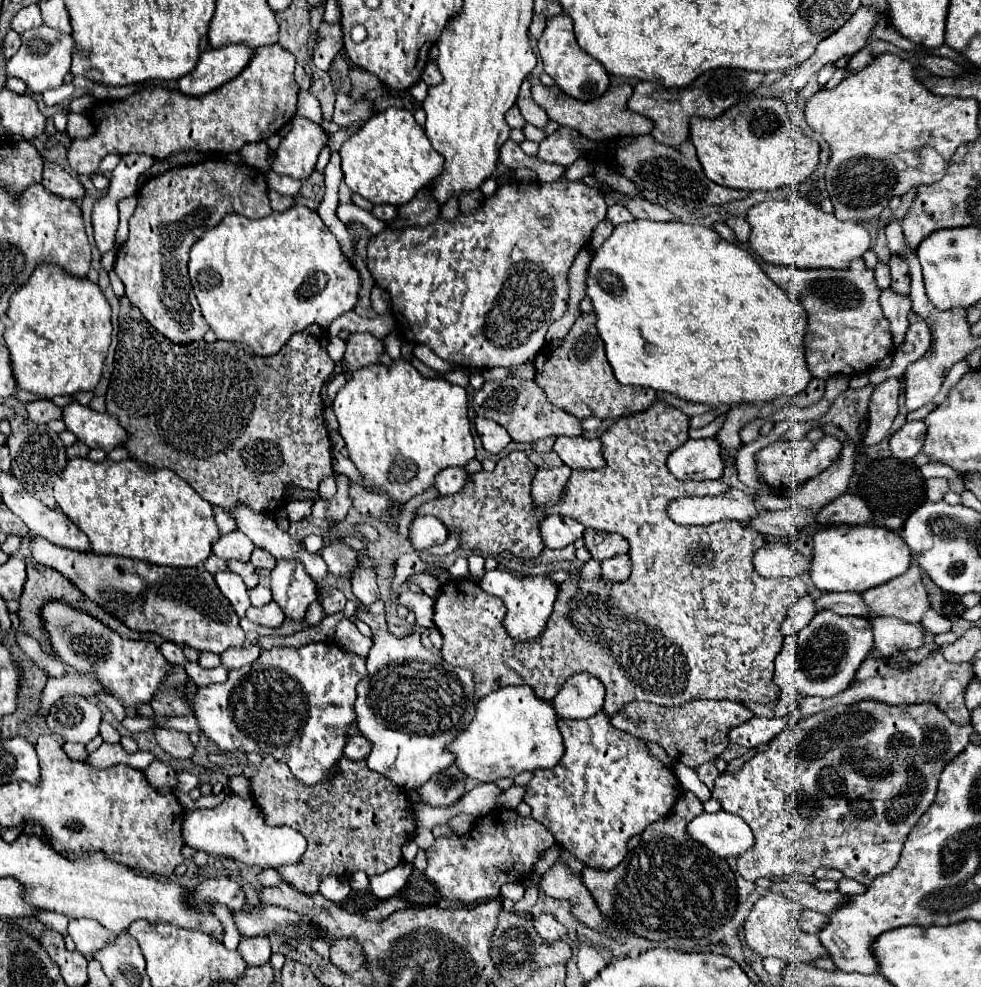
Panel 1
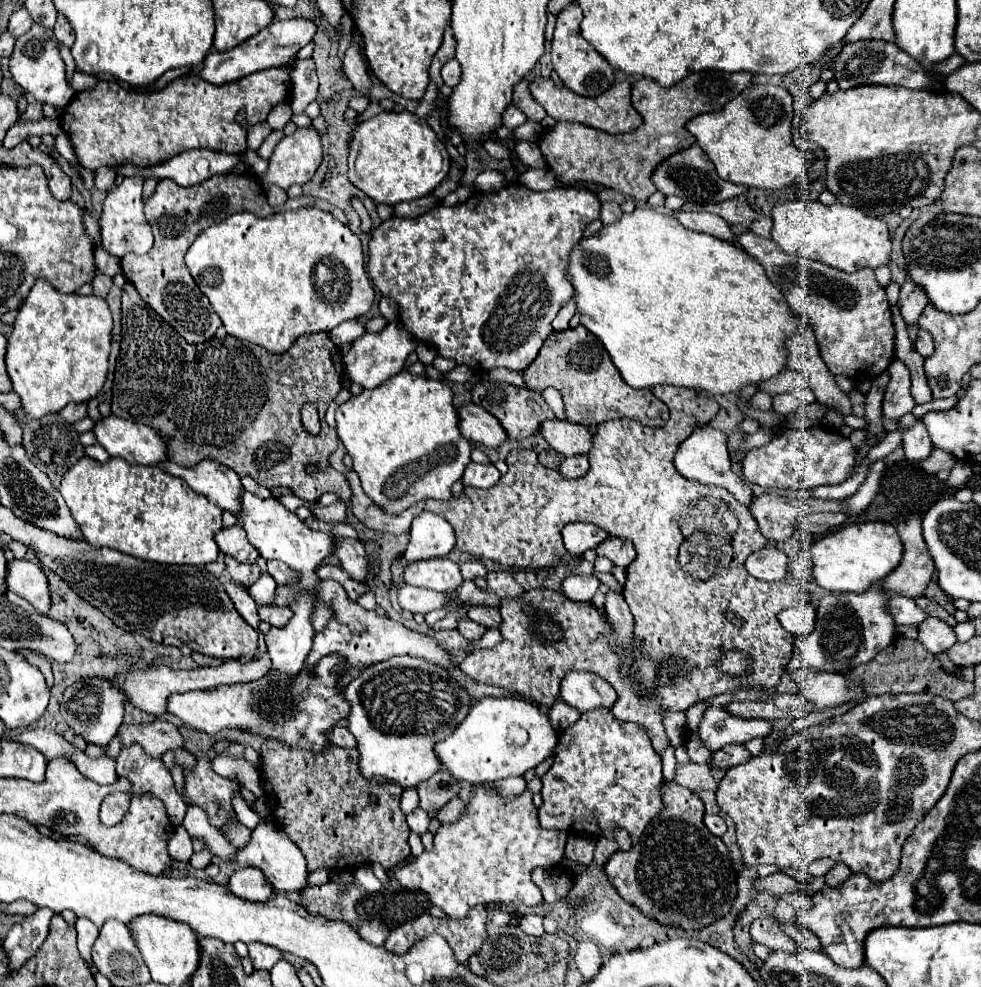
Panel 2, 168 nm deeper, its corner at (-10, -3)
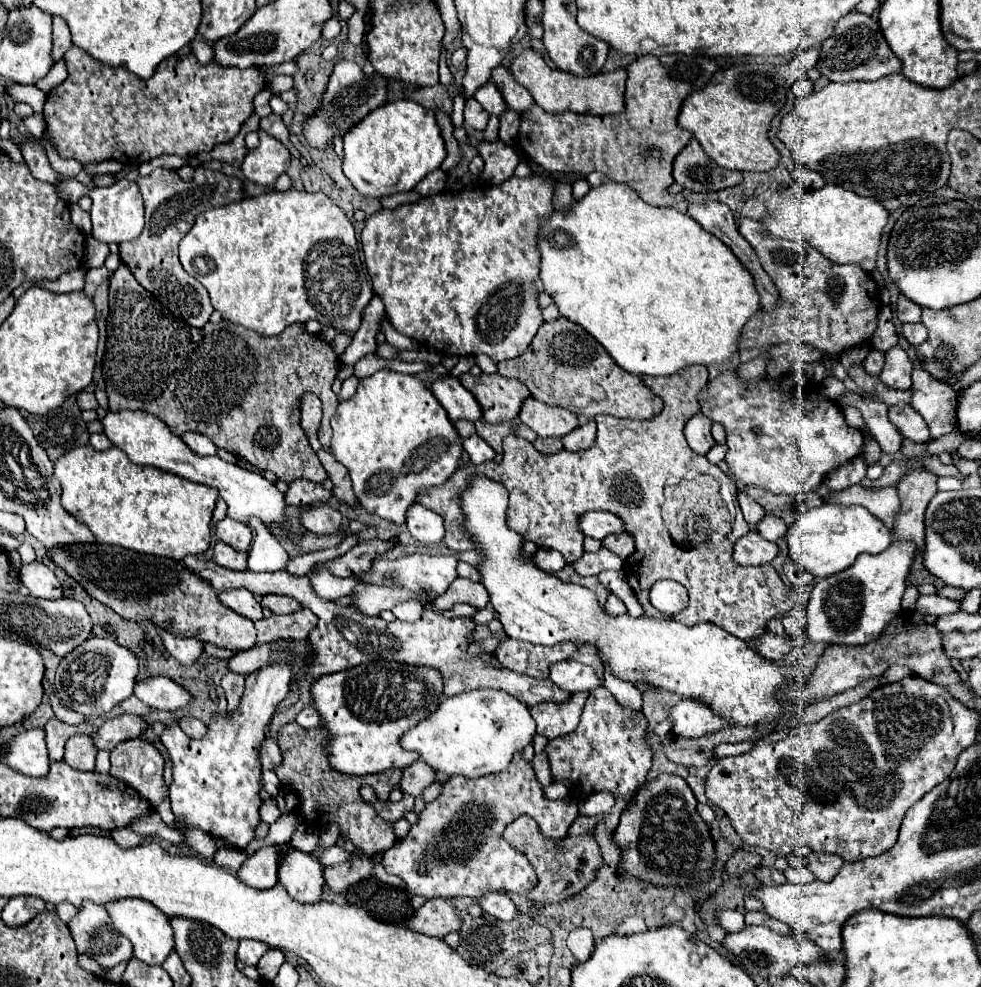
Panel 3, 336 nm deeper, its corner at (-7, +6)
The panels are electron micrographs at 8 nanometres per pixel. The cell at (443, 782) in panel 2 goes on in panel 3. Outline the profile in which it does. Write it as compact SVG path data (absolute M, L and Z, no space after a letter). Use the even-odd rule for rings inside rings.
M414 761L410 767L402 771L400 789L412 797L420 797L422 791L434 781L436 781L436 771L424 761Z

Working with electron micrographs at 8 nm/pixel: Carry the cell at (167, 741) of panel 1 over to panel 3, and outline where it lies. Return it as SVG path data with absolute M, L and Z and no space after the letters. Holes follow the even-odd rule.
M118 715L114 719L108 719L100 725L98 729L98 737L94 739L96 749L108 749L112 751L118 743L126 741L126 739L136 739L142 737L142 733L150 727L150 723L146 719L142 719L140 715Z

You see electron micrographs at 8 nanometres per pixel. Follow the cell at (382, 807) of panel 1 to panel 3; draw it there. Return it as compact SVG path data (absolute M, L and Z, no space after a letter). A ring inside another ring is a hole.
M296 721L286 723L280 727L276 735L276 743L282 751L282 763L274 769L274 773L280 779L280 785L284 791L294 793L298 799L296 811L308 825L332 825L338 823L340 835L350 839L354 847L362 849L368 855L380 855L386 853L392 843L396 843L394 835L394 823L382 819L376 809L360 799L358 789L362 785L372 785L380 801L388 801L388 795L394 787L400 785L402 771L390 769L376 775L344 775L336 773L336 769L330 767L328 755L326 755L326 731L324 729L304 729Z

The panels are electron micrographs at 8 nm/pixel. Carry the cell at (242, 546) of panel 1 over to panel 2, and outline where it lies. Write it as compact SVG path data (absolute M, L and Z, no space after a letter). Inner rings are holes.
M239 524L231 526L231 528L223 528L215 534L215 542L219 546L219 550L239 562L245 562L245 564L251 564L259 558L259 552L247 542L247 536L245 532L241 530Z

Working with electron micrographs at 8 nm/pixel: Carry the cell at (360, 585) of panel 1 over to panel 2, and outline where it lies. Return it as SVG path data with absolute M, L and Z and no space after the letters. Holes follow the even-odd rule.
M335 538L335 550L333 552L339 558L341 568L345 572L349 572L351 578L355 578L359 582L365 582L369 578L369 572L371 572L369 558L367 558L367 552L359 540Z

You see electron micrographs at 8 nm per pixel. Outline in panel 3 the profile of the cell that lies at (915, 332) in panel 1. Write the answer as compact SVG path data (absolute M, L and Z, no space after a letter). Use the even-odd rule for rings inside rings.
M904 323L902 333L912 345L920 345L928 337L928 329L922 323Z

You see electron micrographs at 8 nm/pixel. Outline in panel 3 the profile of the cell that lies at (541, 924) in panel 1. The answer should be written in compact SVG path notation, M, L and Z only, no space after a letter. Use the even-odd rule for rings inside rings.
M486 893L480 897L480 905L486 913L502 919L502 921L514 921L518 917L518 907L506 893Z

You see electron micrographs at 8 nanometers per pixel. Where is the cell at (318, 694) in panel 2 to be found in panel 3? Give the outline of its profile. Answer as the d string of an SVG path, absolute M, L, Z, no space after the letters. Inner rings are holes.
M148 677L144 681L138 681L134 687L134 695L142 703L158 711L186 709L194 701L192 693L186 687L168 677Z

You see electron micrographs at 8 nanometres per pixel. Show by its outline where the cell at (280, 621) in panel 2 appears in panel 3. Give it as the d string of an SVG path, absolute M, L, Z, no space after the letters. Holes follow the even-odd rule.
M266 595L262 597L262 605L276 615L288 615L288 613L294 613L296 609L302 609L302 605L296 599L284 597L284 595Z

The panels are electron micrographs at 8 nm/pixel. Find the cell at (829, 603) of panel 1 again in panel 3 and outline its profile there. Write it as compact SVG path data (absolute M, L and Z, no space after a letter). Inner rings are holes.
M920 595L918 601L914 603L912 611L922 613L922 615L940 617L940 615L958 611L958 605L960 605L958 601L950 601L950 599L944 599L944 597L940 597L940 595Z

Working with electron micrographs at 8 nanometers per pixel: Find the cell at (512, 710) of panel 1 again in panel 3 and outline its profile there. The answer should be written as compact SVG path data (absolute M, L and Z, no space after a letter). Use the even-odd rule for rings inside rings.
M474 689L442 701L432 717L404 733L400 745L418 751L422 761L448 777L464 775L474 779L504 771L514 753L522 753L524 747L532 745L534 735L536 721L528 705L504 691Z

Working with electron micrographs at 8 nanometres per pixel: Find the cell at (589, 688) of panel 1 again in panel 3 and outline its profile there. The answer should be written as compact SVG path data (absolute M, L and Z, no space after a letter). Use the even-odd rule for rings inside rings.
M572 659L552 665L550 667L550 679L560 689L566 689L570 693L592 691L596 687L602 687L602 679L598 677L598 673L592 667L582 665L578 661L572 661Z

